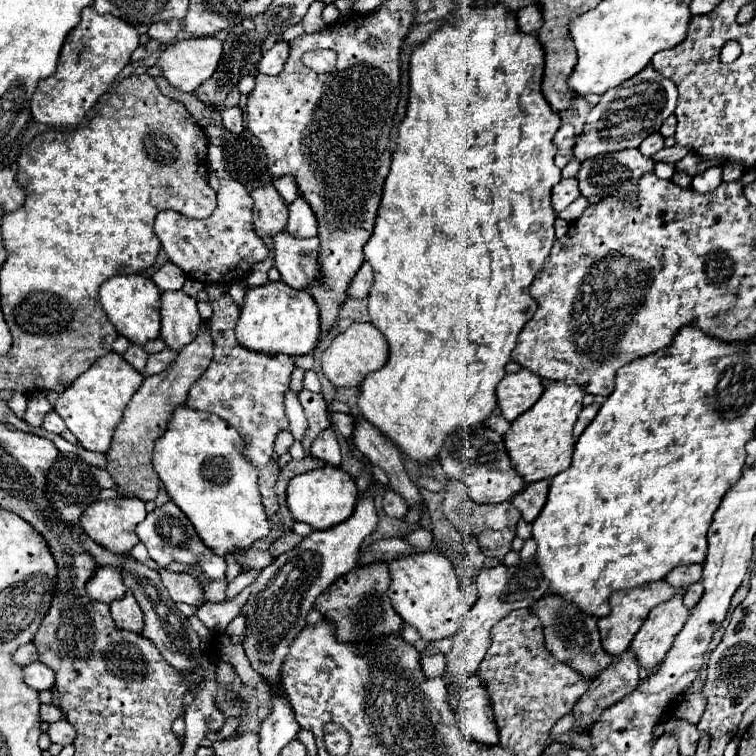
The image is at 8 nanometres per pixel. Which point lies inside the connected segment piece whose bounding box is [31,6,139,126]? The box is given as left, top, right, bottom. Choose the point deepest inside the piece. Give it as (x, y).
(98, 48)

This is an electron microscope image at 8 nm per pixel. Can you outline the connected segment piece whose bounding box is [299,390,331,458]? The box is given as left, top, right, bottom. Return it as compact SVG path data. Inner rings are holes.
M301 390L299 392L299 402L305 410L305 416L307 416L307 430L305 430L305 436L301 440L303 448L305 448L305 456L309 458L311 456L311 444L313 440L317 438L317 434L321 434L321 430L329 428L329 414L327 414L327 404L325 404L325 398L323 394L315 394L315 392L309 392L309 390Z

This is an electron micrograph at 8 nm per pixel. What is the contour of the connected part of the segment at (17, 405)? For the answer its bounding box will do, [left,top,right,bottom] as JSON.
[9,394,27,418]

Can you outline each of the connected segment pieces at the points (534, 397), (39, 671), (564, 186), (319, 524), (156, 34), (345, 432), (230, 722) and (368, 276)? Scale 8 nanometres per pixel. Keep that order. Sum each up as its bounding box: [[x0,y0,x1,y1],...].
[[497,370,543,422],[23,662,55,690],[553,178,581,212],[287,466,357,530],[147,20,181,44],[331,414,353,438],[207,716,241,740],[347,262,373,300]]

